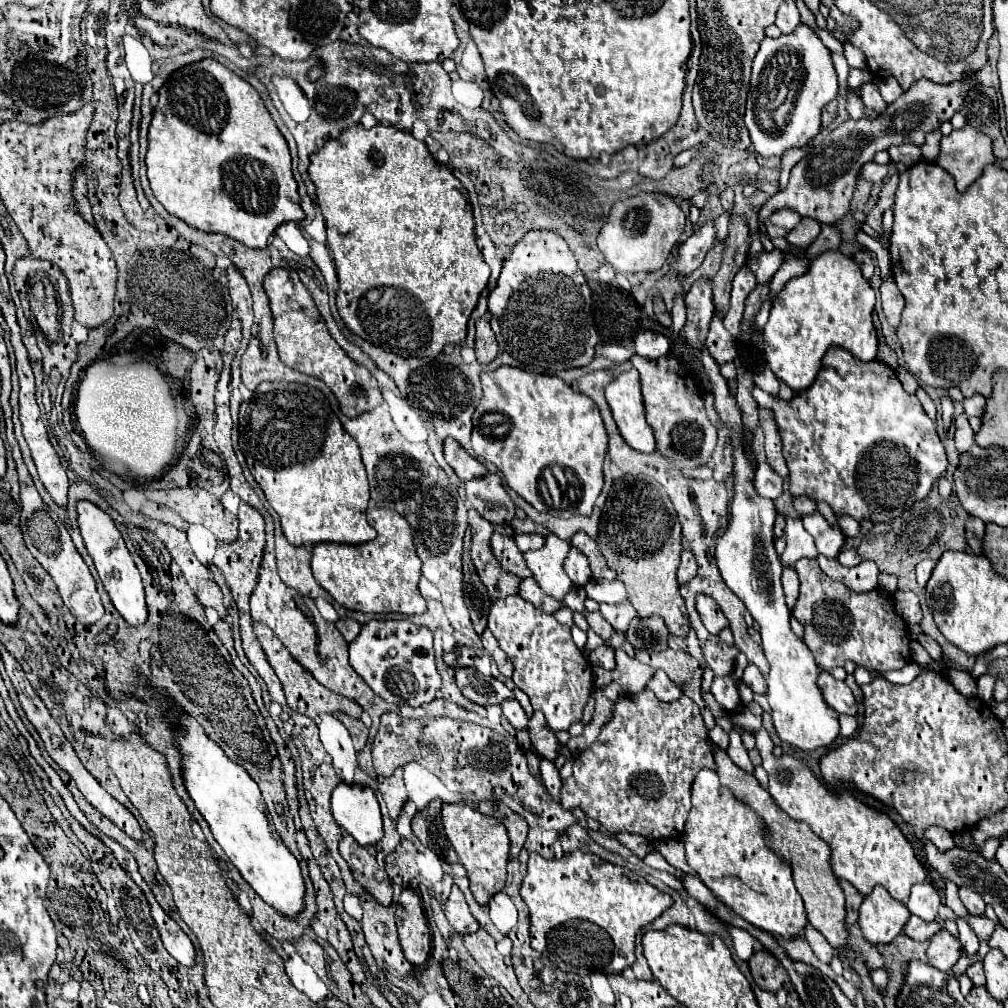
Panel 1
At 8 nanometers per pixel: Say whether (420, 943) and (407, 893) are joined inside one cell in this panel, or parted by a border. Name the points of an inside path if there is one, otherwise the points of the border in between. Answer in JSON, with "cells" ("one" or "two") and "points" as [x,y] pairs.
{"cells":"one","points":[[413,905]]}

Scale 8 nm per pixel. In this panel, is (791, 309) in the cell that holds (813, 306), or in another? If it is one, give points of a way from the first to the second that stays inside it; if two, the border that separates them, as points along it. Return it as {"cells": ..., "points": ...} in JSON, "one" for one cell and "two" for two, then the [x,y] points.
{"cells":"one","points":[[803,313]]}

